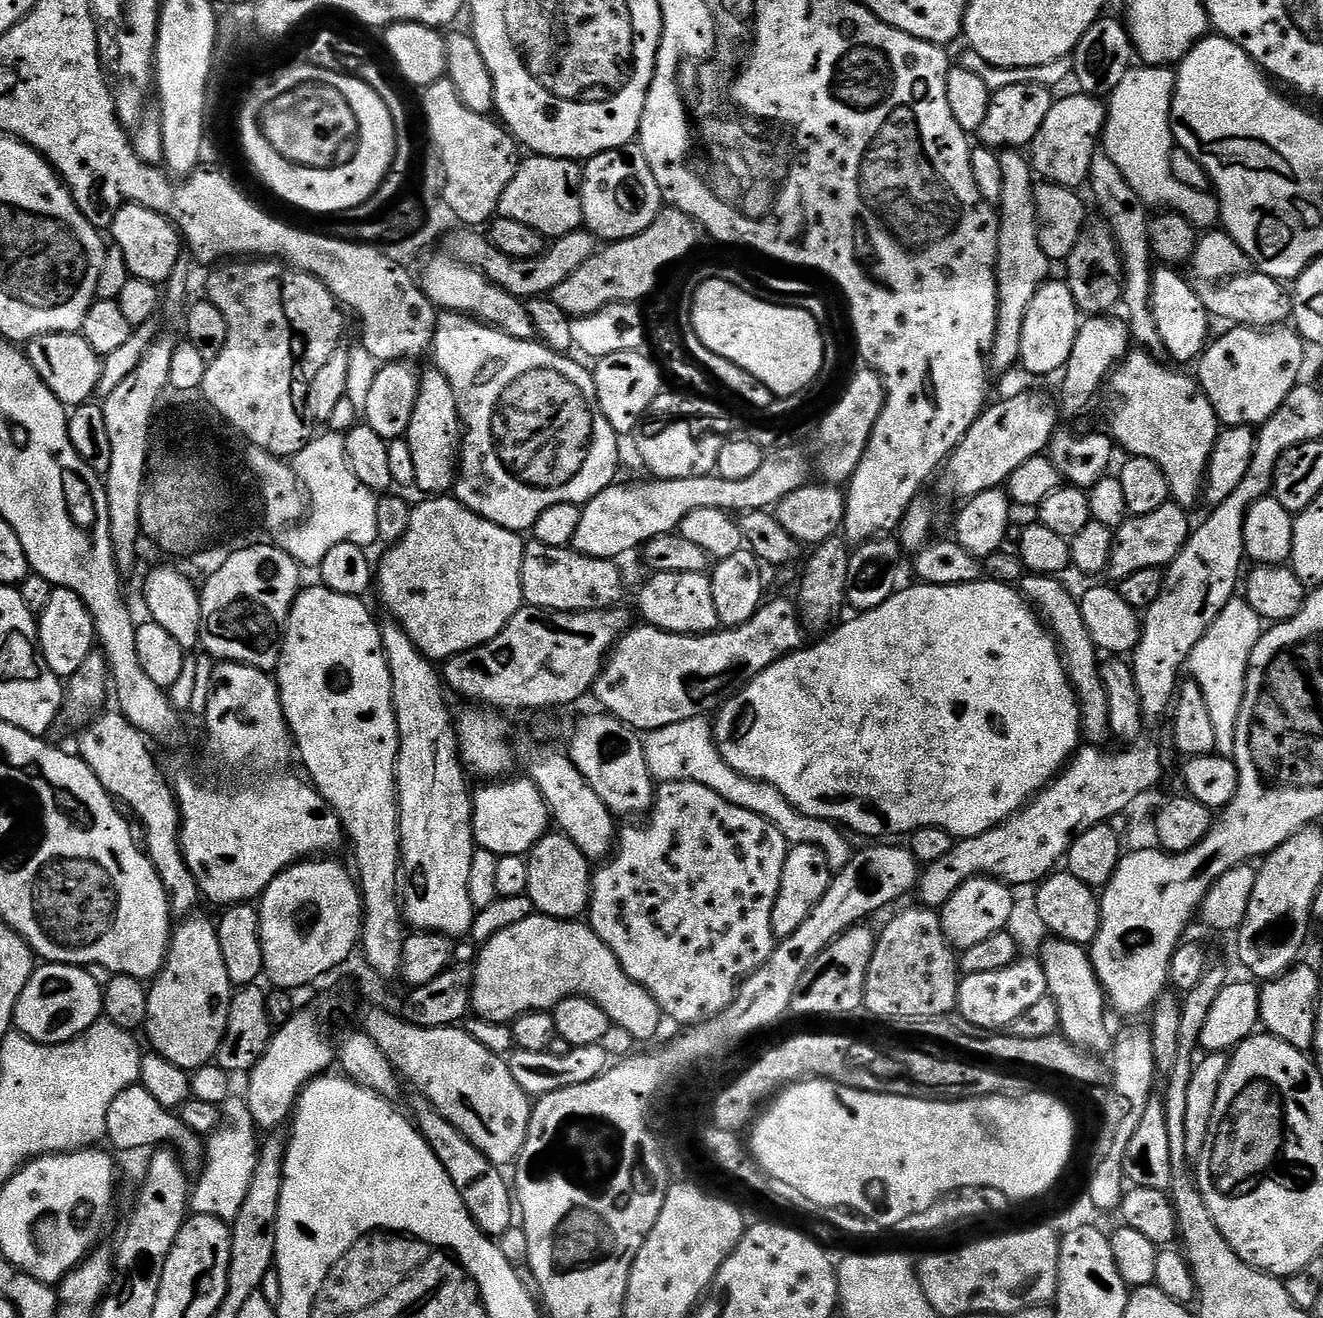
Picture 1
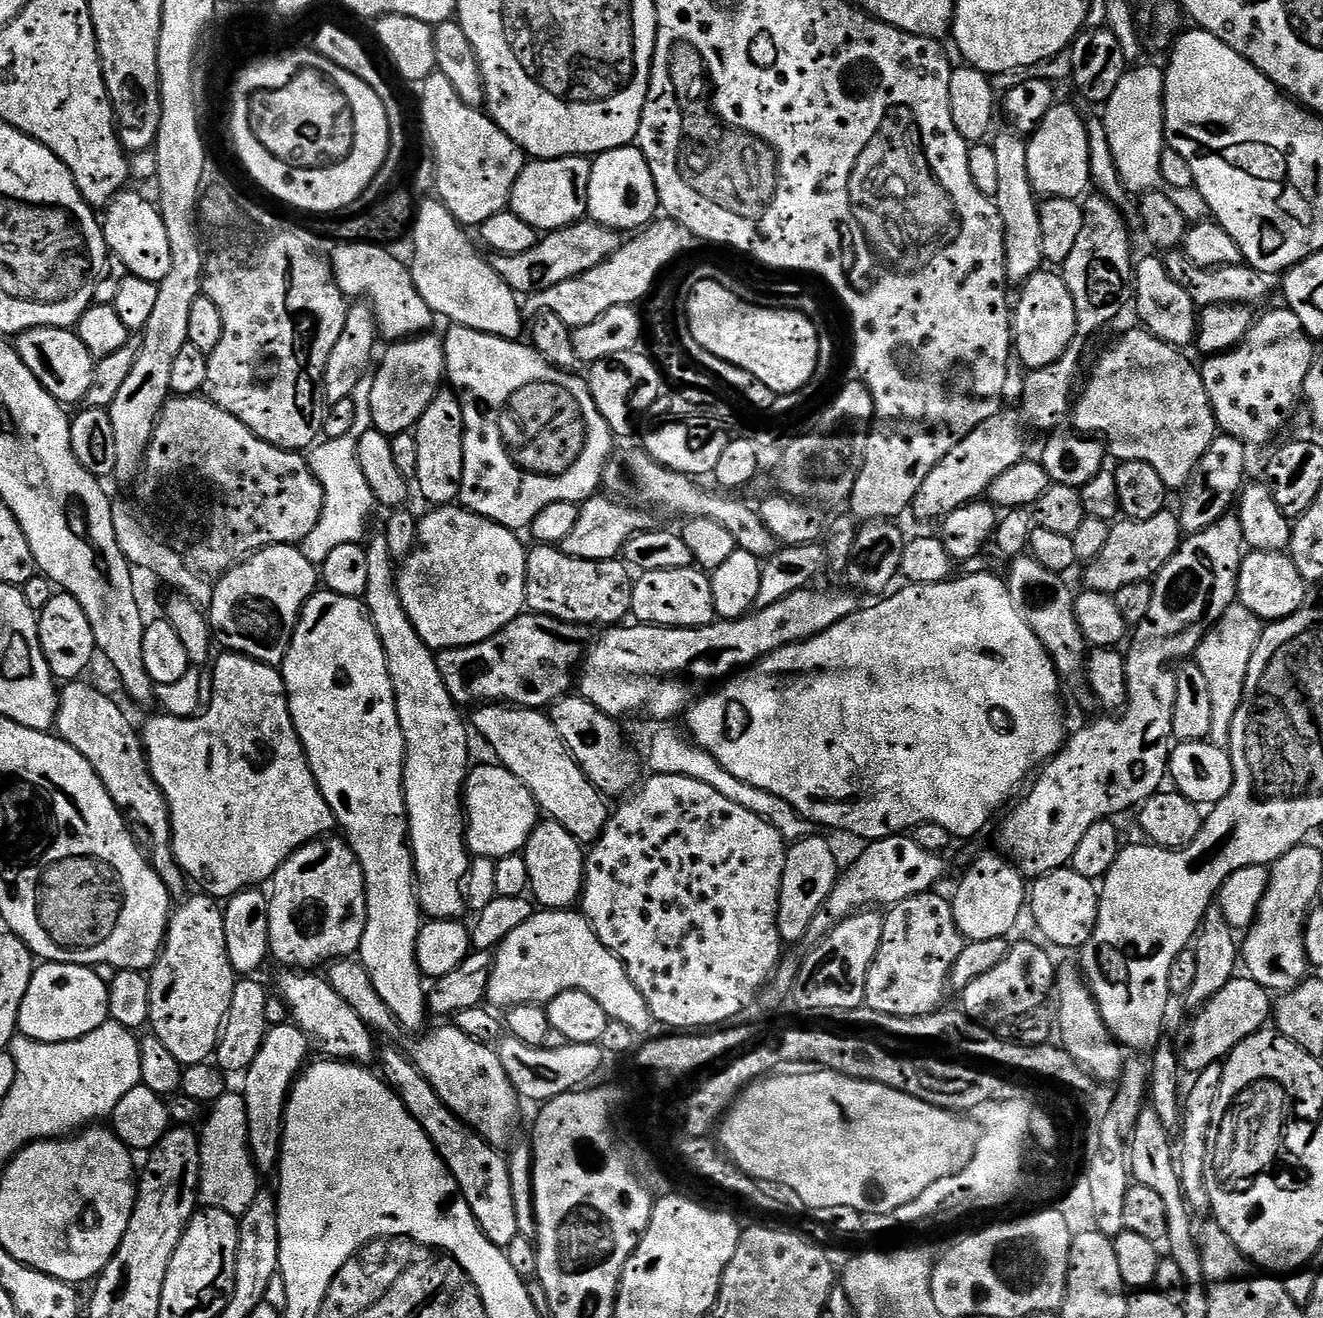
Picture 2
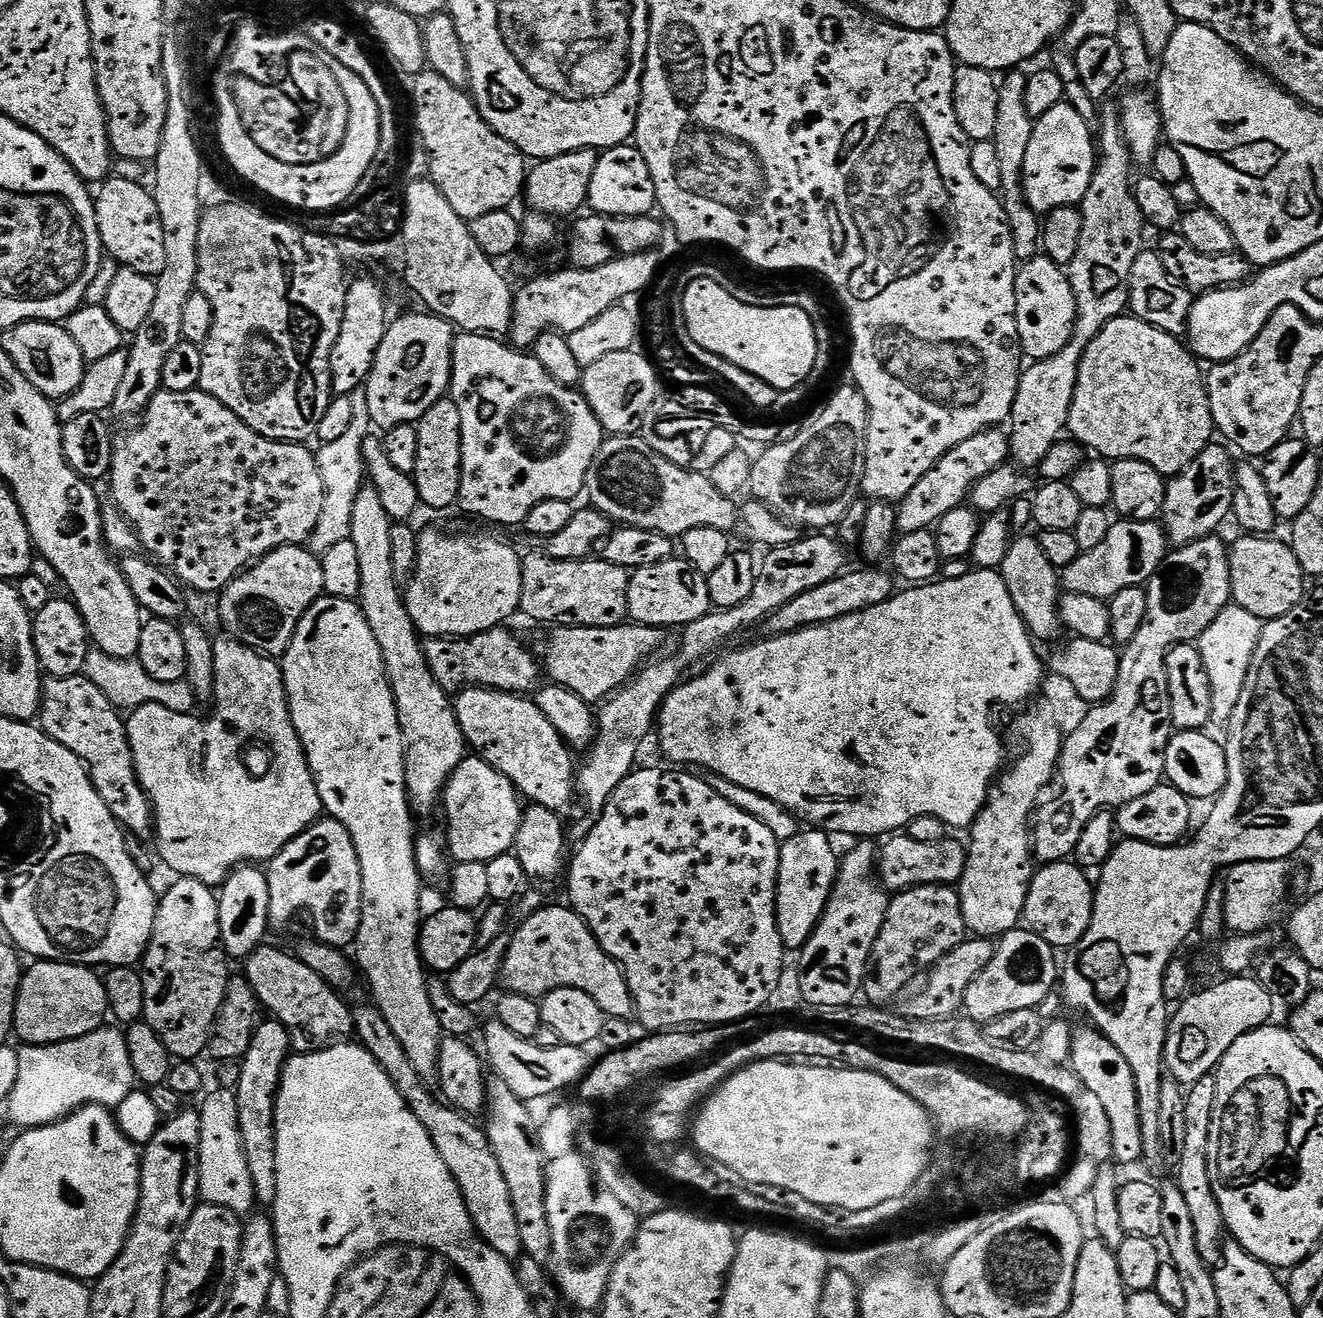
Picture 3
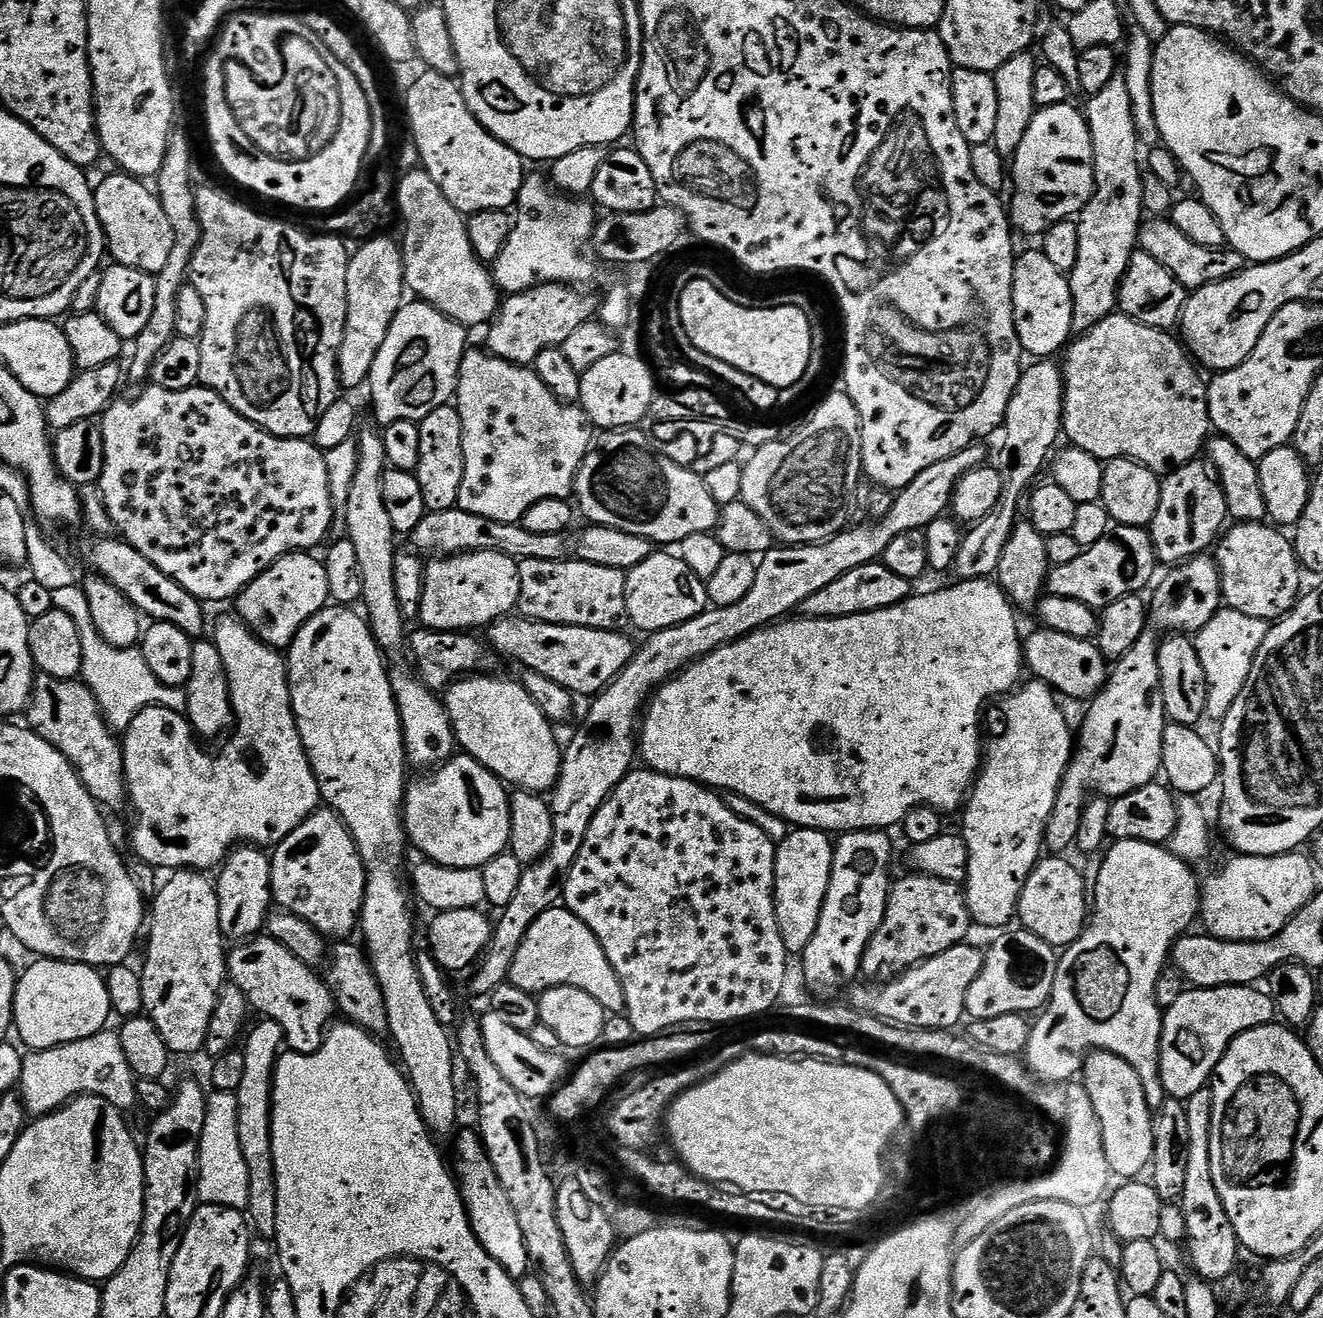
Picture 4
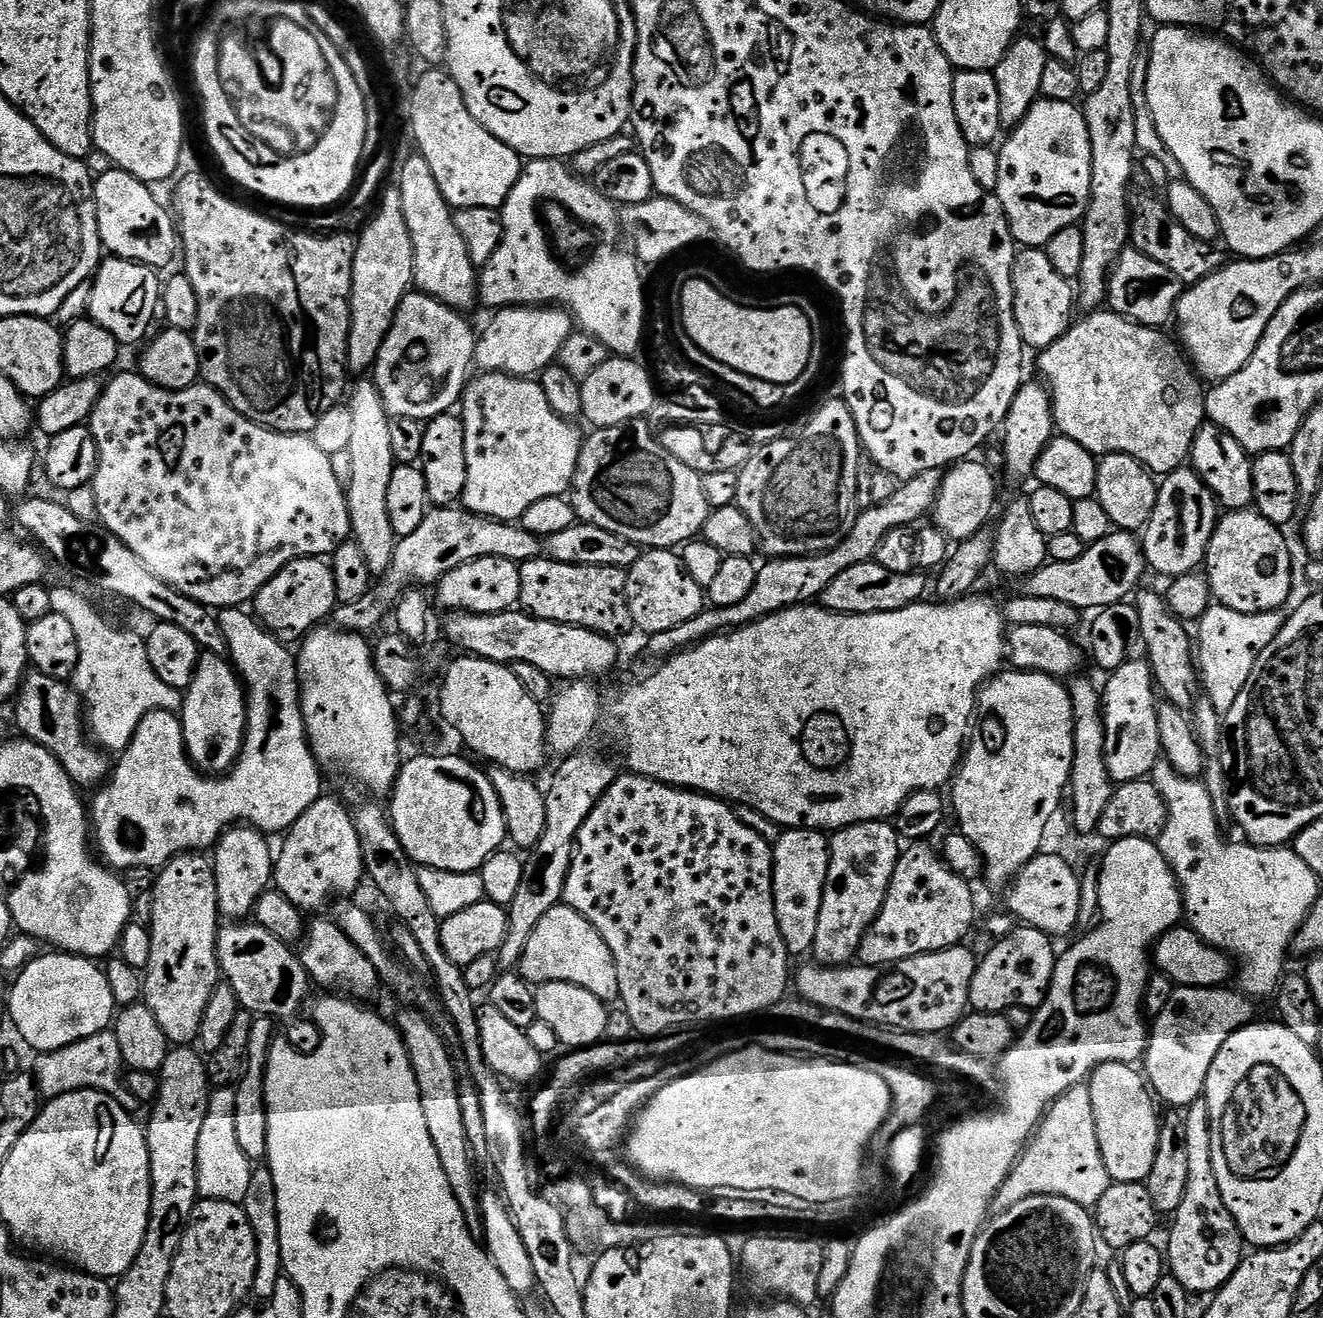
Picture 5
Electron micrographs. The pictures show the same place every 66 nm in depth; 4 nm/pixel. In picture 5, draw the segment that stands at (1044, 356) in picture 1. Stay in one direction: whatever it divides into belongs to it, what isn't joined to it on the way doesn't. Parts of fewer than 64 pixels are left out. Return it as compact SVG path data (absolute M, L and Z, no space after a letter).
M1021 247L1014 258L1012 267L1014 286L1014 318L1018 322L1020 337L1029 349L1049 348L1062 334L1066 334L1073 323L1074 288L1062 274L1058 274L1051 264L1044 248Z

